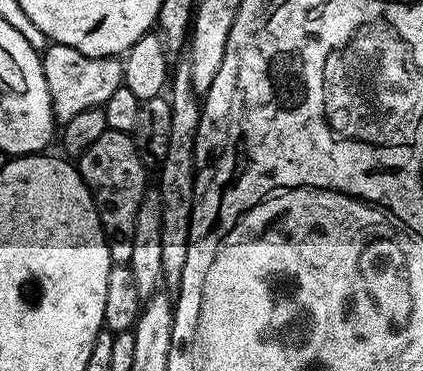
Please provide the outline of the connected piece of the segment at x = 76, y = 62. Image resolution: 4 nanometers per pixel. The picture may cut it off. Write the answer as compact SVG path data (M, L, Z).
M52 42L51 45L43 51L40 59L42 72L46 76L46 88L50 92L50 104L52 105L52 114L56 117L57 123L63 124L70 121L78 112L86 112L86 108L91 106L103 107L106 100L110 100L111 94L116 91L124 81L124 64L119 57L111 58L91 58L78 48L70 48L66 44Z

